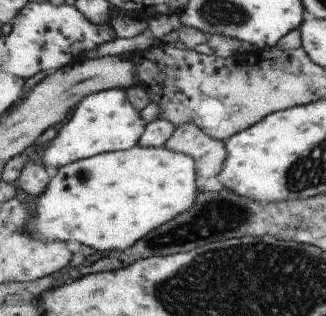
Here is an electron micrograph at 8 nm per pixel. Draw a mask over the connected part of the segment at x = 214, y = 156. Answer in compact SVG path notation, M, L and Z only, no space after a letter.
M189 121L176 128L167 145L170 149L190 154L197 159L197 181L202 192L222 191L223 183L219 176L227 159L224 141L212 137L197 123Z

